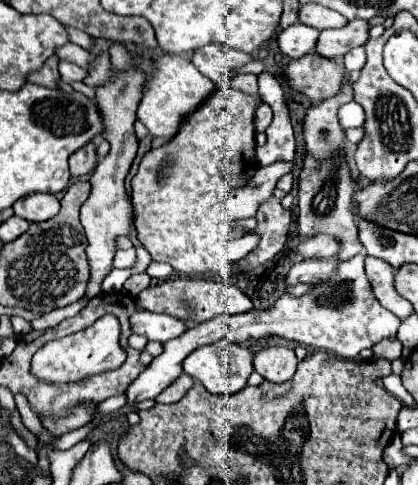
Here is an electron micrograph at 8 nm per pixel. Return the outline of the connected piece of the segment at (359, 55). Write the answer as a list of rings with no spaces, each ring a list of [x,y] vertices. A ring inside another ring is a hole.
[[[357,47],[343,57],[347,71],[361,71],[365,65],[365,47]]]

